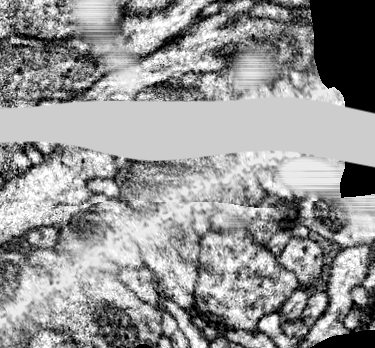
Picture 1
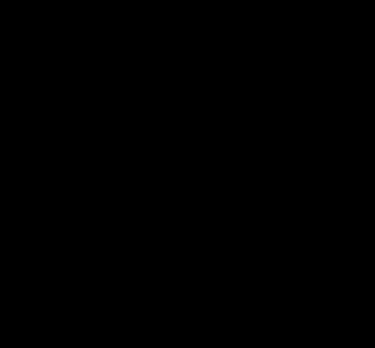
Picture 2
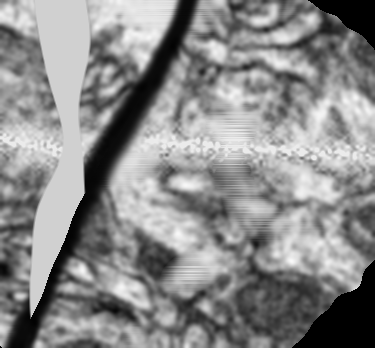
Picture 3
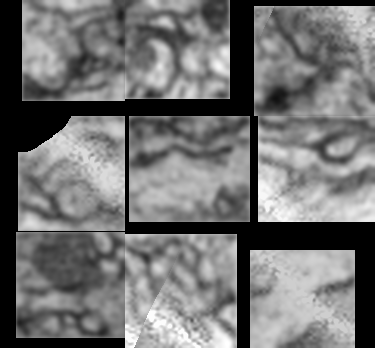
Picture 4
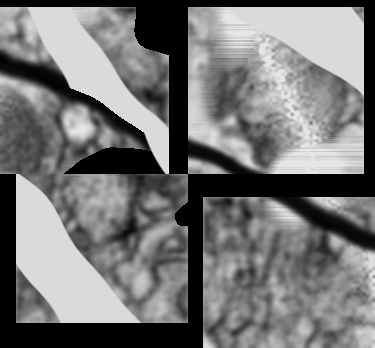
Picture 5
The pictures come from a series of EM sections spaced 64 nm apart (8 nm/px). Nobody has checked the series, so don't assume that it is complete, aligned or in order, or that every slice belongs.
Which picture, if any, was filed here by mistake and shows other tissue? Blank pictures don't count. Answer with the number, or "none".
none

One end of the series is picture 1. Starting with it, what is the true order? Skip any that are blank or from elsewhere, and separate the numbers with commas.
1, 5, 4, 3

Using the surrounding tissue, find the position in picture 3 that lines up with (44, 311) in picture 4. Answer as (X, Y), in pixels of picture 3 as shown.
(83, 283)

